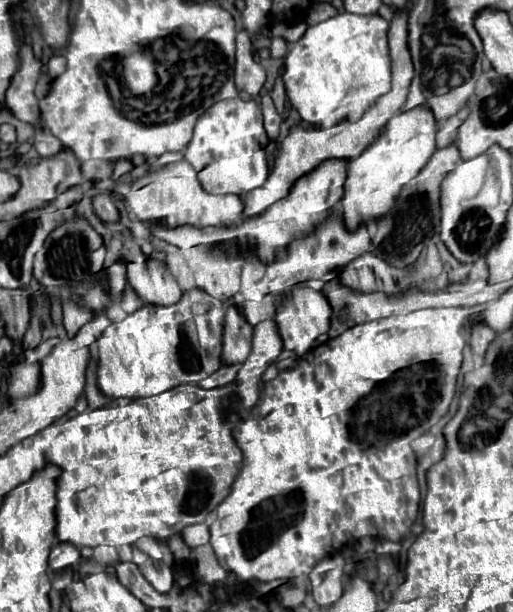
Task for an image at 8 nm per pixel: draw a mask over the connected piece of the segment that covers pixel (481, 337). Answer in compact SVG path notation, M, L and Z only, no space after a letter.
M476 323L476 327L472 327L472 337L470 337L470 347L474 353L484 355L484 351L488 349L490 341L494 339L494 331L486 325L486 323Z

